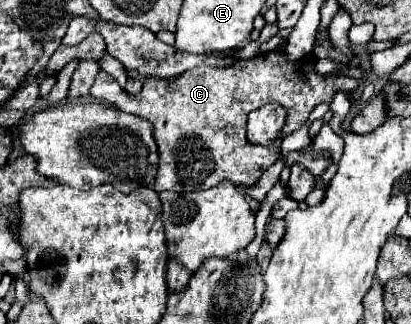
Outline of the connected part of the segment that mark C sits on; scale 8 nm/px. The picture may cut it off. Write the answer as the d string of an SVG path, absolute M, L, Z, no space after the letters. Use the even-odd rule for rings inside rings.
M270 51L224 67L198 65L194 71L172 79L146 79L138 95L126 93L106 71L98 71L90 87L90 97L150 121L160 155L154 189L158 193L186 193L216 187L224 179L234 185L254 185L278 159L280 143L286 133L294 133L306 125L308 115L318 103L330 103L334 93L354 91L356 85L358 81L346 75L320 75L316 71L316 57L312 55L300 61L288 61L284 51ZM266 103L284 105L284 131L276 141L272 139L270 145L254 145L246 137L246 117L252 109Z

